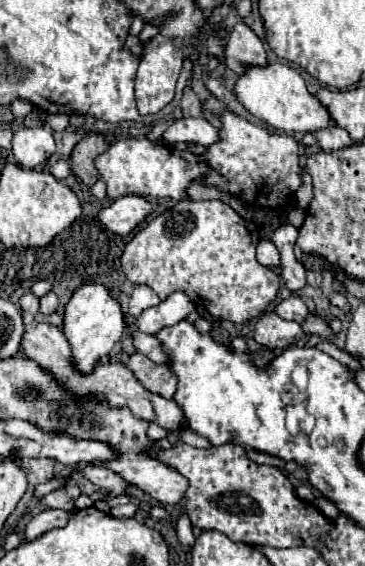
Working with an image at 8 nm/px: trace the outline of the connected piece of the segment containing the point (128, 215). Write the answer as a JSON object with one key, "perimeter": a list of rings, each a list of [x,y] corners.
{"perimeter":[[[126,195],[116,201],[112,201],[108,207],[104,207],[98,213],[98,221],[116,235],[128,235],[140,221],[148,217],[152,211],[150,201],[138,195]]]}

